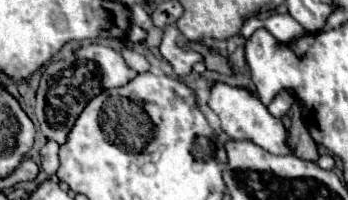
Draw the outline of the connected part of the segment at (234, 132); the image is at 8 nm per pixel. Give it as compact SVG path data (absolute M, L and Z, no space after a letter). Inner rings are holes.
M214 83L210 87L210 99L208 99L210 109L218 115L220 127L228 133L232 139L248 139L256 143L258 147L274 153L274 155L288 155L294 149L288 145L288 129L284 127L284 121L270 115L266 105L246 87L234 87L228 83Z

